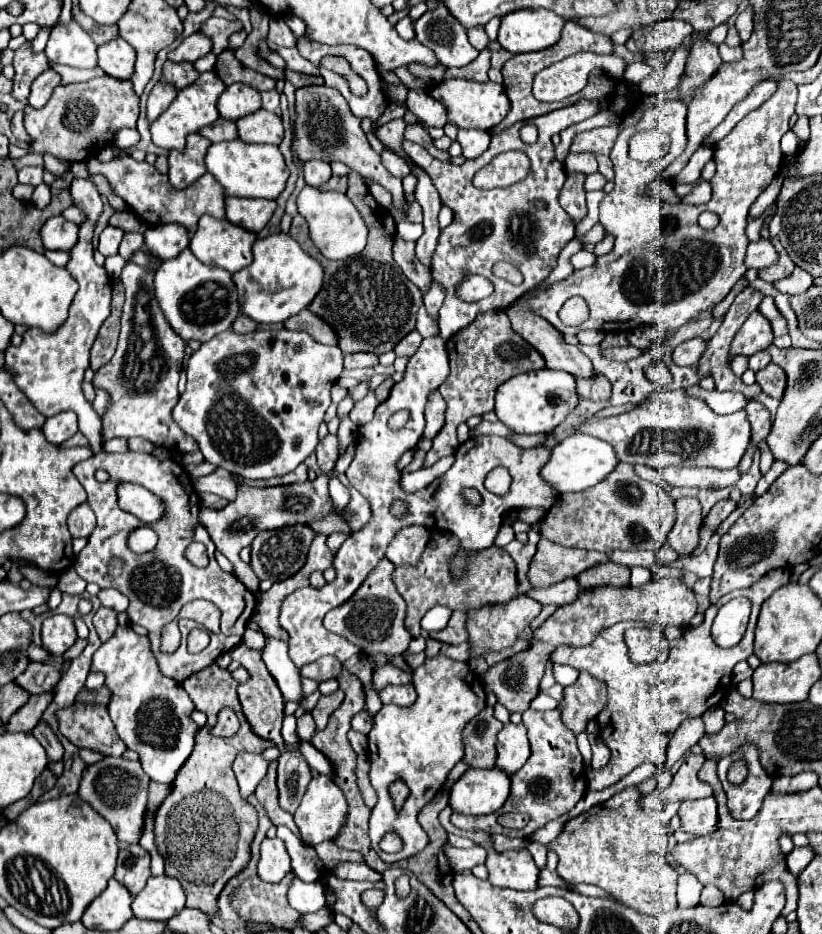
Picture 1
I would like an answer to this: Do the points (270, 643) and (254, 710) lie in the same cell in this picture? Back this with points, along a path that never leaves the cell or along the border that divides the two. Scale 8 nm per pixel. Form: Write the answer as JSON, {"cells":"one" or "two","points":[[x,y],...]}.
{"cells":"two","points":[[260,651],[262,661],[265,663],[266,669],[268,670],[270,677],[273,677],[273,680],[277,683],[278,689],[281,691],[284,701]]}

